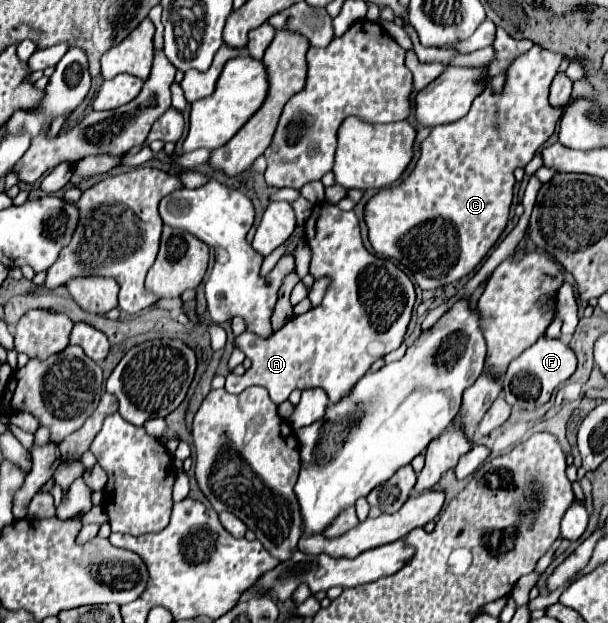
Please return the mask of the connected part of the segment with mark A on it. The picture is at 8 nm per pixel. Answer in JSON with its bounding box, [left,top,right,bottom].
[226,202,416,404]

